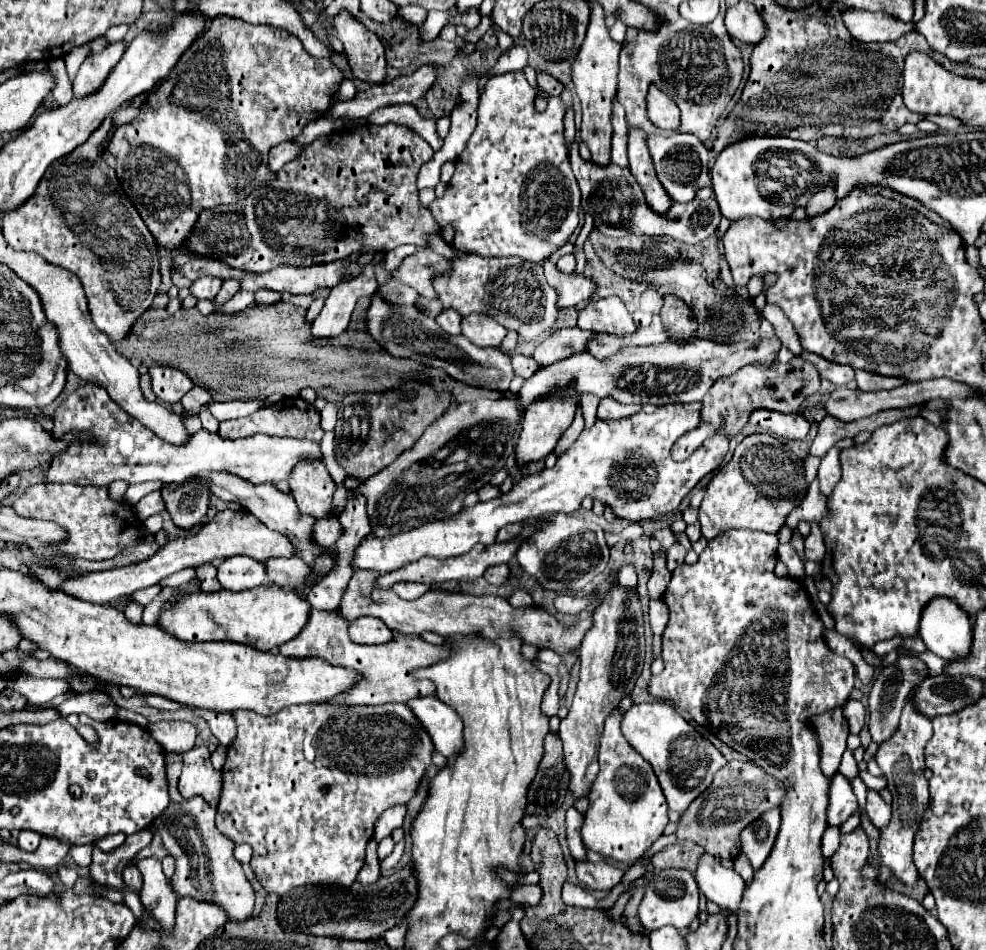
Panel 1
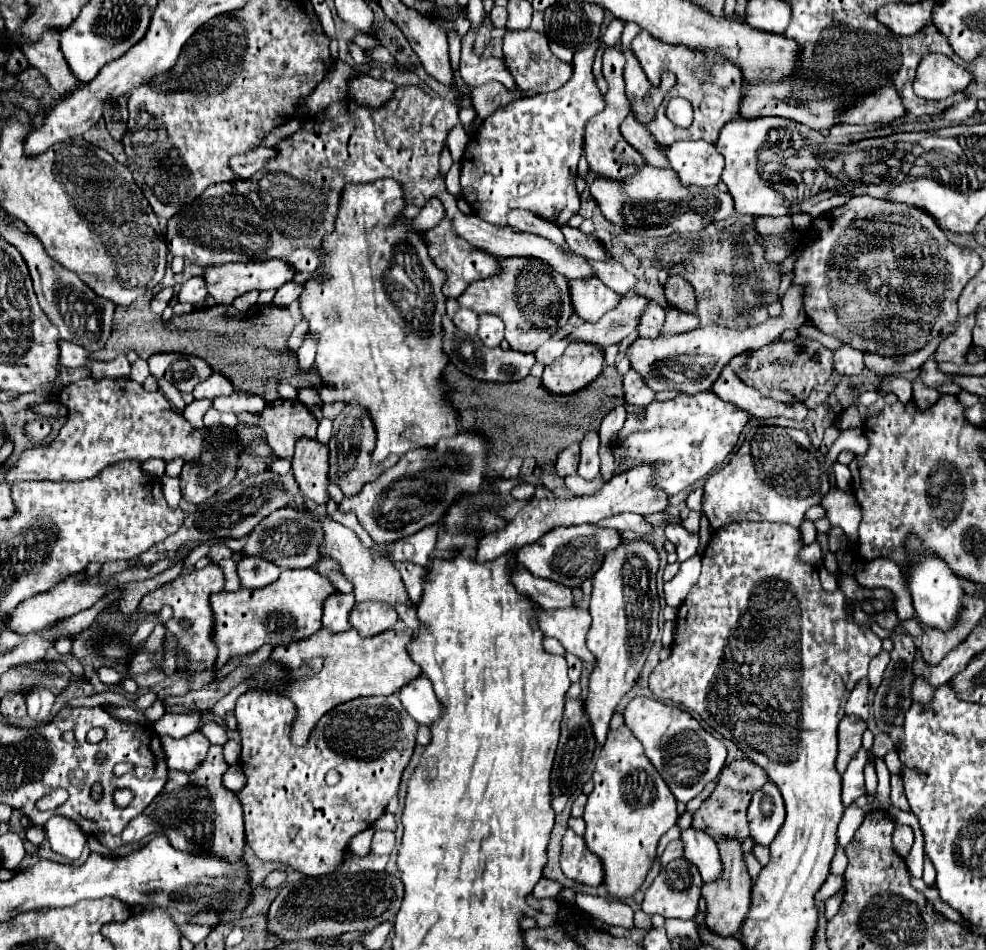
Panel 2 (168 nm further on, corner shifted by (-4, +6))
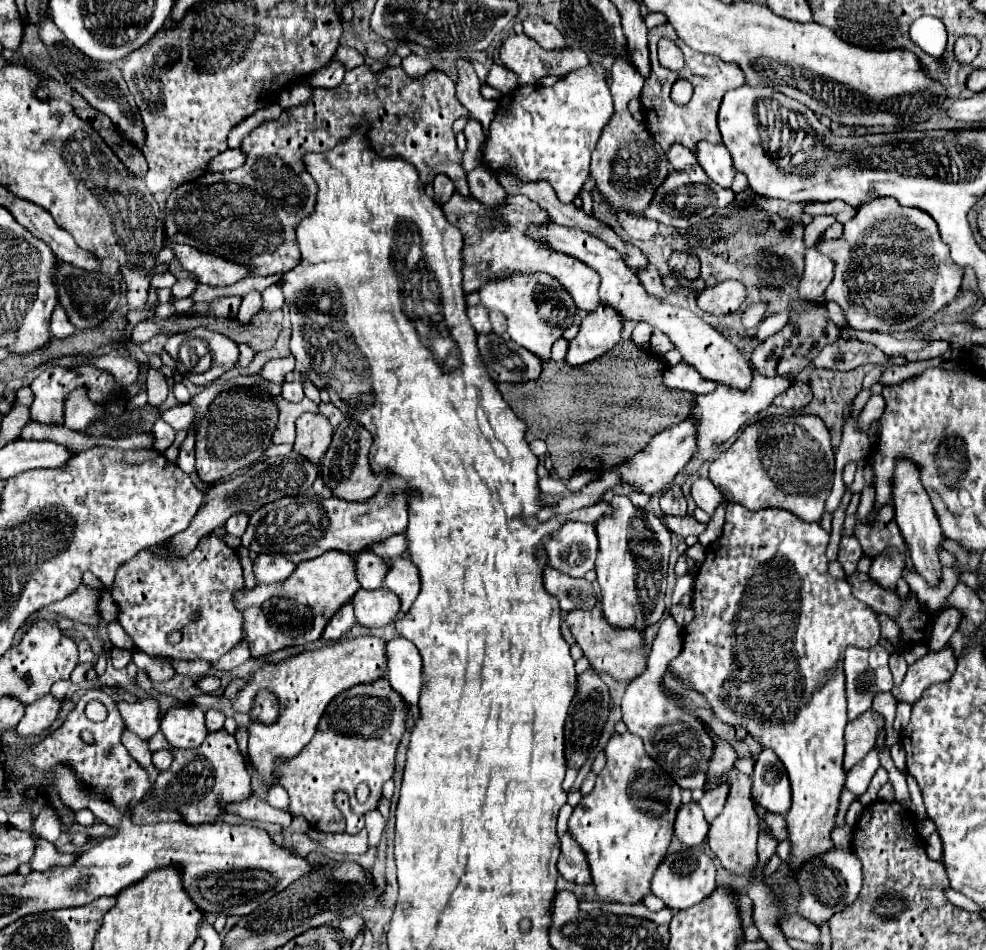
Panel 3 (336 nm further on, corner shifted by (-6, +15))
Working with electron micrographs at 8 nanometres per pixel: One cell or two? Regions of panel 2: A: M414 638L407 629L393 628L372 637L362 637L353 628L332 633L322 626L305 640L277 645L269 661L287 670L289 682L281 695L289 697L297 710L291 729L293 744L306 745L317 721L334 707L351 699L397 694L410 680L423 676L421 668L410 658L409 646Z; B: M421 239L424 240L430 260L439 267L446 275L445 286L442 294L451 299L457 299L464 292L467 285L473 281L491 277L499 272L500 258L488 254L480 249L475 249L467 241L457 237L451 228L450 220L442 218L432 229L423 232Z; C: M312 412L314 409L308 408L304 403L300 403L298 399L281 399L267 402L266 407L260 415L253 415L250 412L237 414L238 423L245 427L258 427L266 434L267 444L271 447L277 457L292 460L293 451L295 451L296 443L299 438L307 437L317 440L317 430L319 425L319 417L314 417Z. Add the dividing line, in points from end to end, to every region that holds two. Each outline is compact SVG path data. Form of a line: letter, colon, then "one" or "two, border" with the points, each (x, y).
A: one
B: one
C: one

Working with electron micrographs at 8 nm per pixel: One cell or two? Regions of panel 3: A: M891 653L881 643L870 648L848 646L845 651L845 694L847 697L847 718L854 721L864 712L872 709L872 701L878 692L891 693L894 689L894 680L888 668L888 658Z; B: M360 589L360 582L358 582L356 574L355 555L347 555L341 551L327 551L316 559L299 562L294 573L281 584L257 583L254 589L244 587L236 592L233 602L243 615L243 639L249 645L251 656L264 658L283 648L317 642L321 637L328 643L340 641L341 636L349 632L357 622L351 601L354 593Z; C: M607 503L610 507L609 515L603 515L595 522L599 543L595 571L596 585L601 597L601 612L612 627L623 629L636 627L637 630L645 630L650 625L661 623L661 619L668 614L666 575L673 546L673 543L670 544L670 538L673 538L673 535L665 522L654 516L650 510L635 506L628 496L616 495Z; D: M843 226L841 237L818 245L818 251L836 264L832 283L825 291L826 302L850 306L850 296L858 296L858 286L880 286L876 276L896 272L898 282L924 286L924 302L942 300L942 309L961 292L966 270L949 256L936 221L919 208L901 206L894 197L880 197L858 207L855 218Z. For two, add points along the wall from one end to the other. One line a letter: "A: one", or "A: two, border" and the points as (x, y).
A: one
B: two, border (350, 601), (327, 622), (323, 628), (322, 636)
C: one
D: one

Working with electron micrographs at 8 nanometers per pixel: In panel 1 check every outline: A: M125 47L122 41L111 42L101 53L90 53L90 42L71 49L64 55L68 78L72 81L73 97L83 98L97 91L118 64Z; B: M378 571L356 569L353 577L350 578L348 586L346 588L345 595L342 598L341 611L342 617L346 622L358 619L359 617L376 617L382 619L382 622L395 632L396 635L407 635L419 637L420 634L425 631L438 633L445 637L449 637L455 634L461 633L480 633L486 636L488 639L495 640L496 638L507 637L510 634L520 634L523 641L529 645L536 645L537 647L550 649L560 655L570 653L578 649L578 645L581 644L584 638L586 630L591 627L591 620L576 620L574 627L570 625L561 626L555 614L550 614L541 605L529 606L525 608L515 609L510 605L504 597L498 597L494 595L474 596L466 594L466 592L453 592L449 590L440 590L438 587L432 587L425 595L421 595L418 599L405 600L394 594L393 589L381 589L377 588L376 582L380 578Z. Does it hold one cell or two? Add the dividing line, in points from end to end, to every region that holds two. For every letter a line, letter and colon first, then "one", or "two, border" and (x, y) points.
A: two, border (90, 53), (79, 65), (72, 81)
B: one

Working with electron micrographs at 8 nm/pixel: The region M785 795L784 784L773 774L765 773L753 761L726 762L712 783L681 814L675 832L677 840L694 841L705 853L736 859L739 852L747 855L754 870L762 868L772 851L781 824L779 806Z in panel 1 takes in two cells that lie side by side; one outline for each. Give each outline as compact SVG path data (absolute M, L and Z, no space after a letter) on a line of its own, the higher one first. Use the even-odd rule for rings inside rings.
M744 759L726 762L726 766L715 773L708 789L681 814L675 832L677 840L694 841L705 853L734 860L741 852L739 837L742 830L763 812L779 807L784 795L784 784L773 774L765 773L753 761Z
M774 807L763 812L742 830L739 837L741 852L747 855L754 870L761 869L770 855L780 824L781 811L779 807Z

